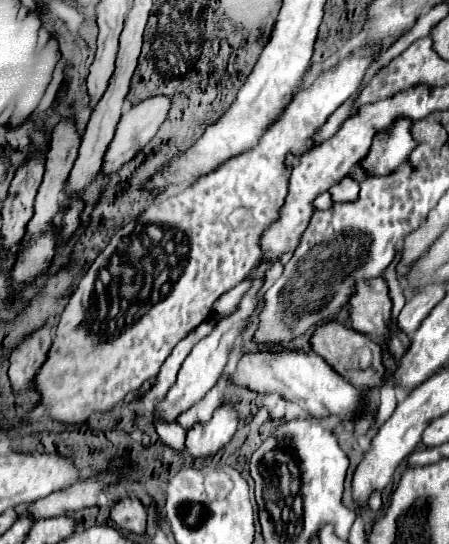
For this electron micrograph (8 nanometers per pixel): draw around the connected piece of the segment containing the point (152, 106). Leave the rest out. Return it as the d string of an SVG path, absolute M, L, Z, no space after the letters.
M152 96L152 98L146 98L146 100L130 106L122 114L122 118L118 122L116 136L110 142L106 158L104 158L104 164L102 164L102 172L116 172L122 164L126 164L128 160L132 160L156 136L156 132L160 130L160 126L166 122L170 108L172 108L172 98L170 96Z

